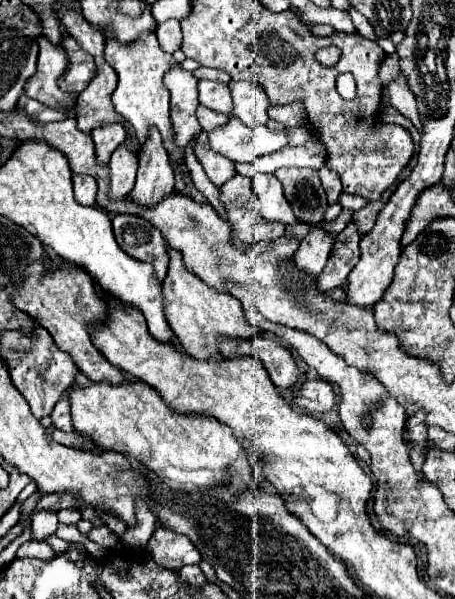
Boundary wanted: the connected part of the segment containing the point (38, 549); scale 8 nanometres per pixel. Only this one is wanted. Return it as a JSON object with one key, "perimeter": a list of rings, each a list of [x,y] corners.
{"perimeter":[[[28,541],[28,543],[24,543],[20,549],[18,549],[18,553],[16,553],[16,557],[20,557],[20,559],[24,559],[24,557],[38,557],[38,559],[52,559],[56,553],[52,551],[52,547],[46,543],[46,541]]]}

